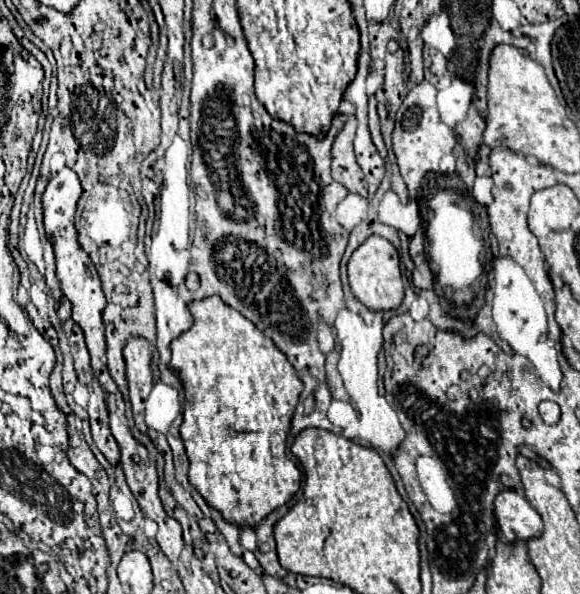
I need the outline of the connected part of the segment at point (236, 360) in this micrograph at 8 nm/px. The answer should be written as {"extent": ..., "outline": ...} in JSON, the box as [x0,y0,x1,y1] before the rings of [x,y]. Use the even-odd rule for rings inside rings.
{"extent":[170,296,302,526],"outline":[[[220,296],[192,300],[188,310],[194,320],[192,328],[170,344],[170,370],[178,372],[186,398],[180,436],[190,460],[188,476],[204,500],[218,508],[228,522],[254,526],[274,508],[286,504],[300,488],[300,470],[286,458],[286,434],[302,382],[274,340],[264,336],[236,308],[224,304]]]}

